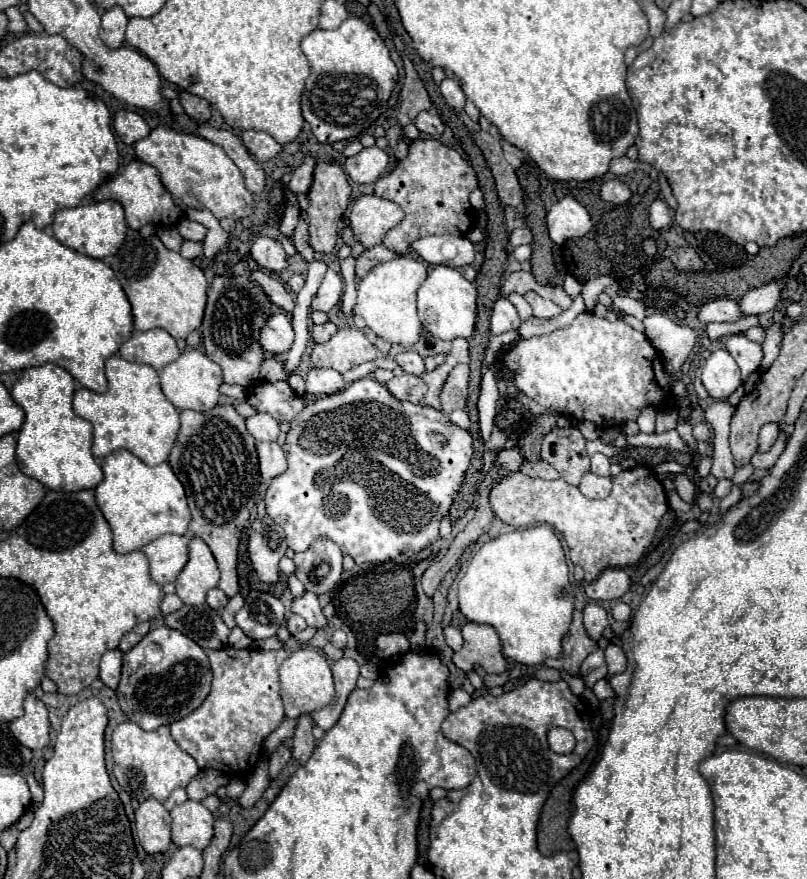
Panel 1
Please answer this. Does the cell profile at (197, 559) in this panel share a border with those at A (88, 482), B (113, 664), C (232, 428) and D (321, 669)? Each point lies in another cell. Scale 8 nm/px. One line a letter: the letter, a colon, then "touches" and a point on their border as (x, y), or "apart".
A: apart
B: apart
C: touches (211, 554)
D: apart

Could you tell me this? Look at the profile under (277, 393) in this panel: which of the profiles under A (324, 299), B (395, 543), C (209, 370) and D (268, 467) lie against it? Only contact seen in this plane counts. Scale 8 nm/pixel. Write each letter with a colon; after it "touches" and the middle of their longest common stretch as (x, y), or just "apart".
A: apart
B: touches (299, 412)
C: apart
D: apart

